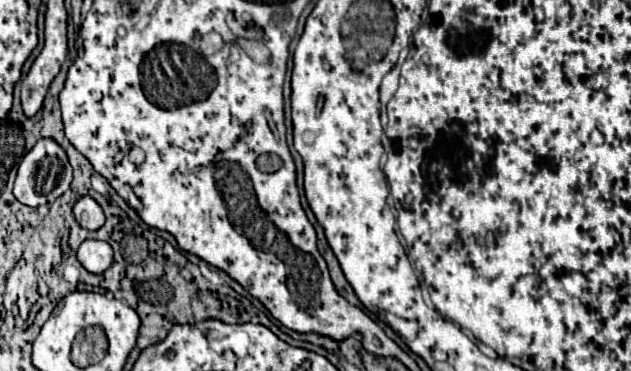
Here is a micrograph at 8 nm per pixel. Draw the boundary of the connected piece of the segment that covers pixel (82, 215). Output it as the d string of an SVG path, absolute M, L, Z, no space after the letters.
M82 196L74 204L74 216L76 216L78 224L88 230L98 230L104 224L104 212L92 196Z

